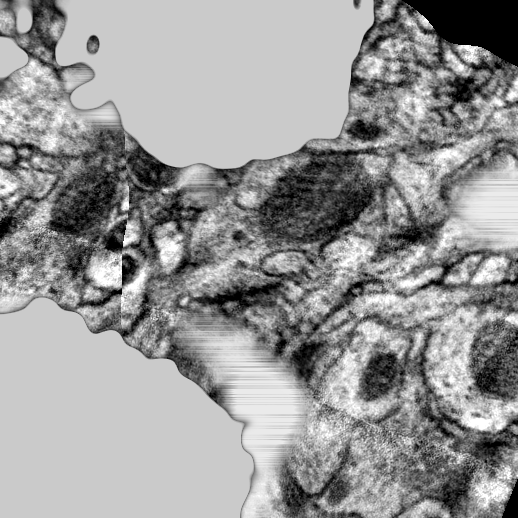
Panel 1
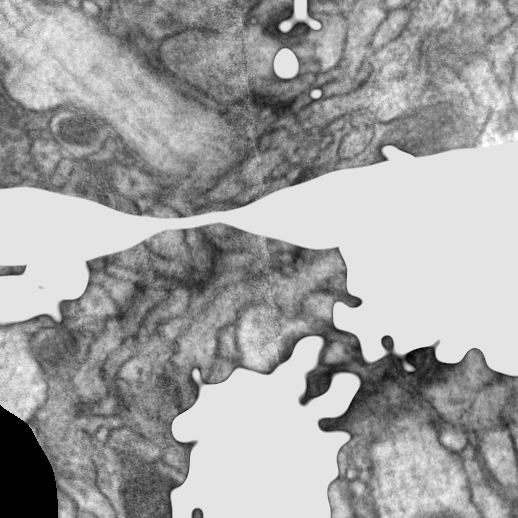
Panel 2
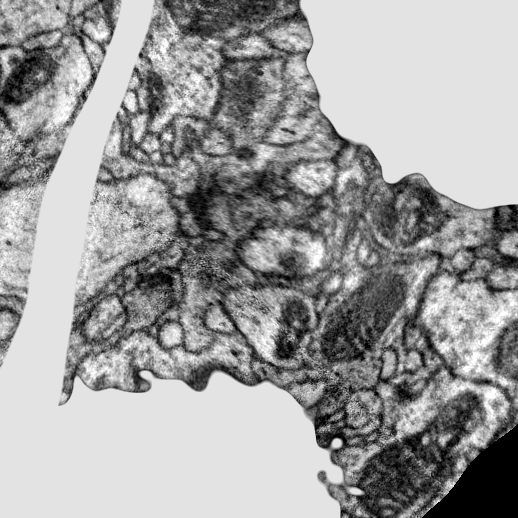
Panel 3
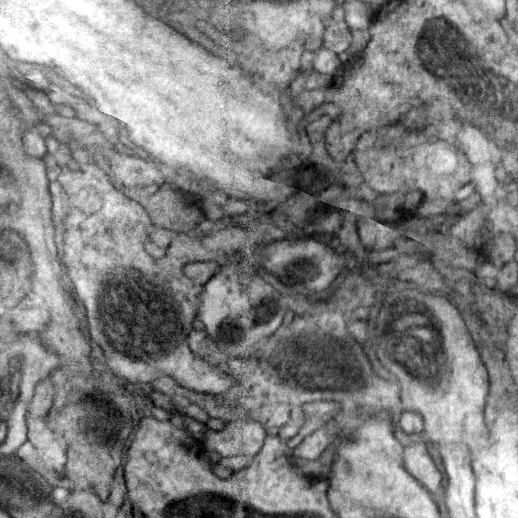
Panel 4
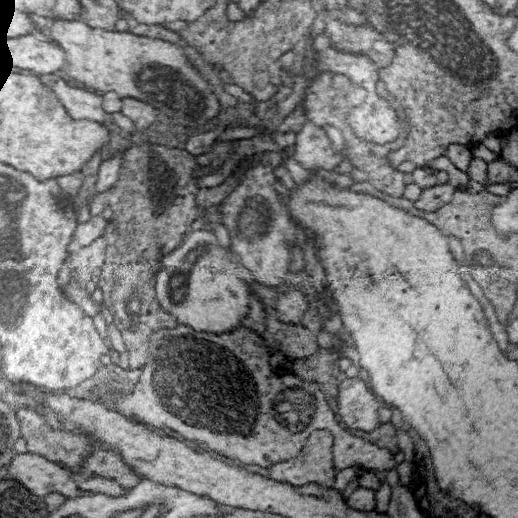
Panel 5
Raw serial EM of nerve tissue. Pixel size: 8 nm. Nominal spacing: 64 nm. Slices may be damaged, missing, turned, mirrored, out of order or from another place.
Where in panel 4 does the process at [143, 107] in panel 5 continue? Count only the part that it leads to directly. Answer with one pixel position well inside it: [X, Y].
[313, 359]

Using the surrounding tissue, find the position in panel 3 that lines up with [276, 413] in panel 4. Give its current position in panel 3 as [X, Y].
[369, 372]

